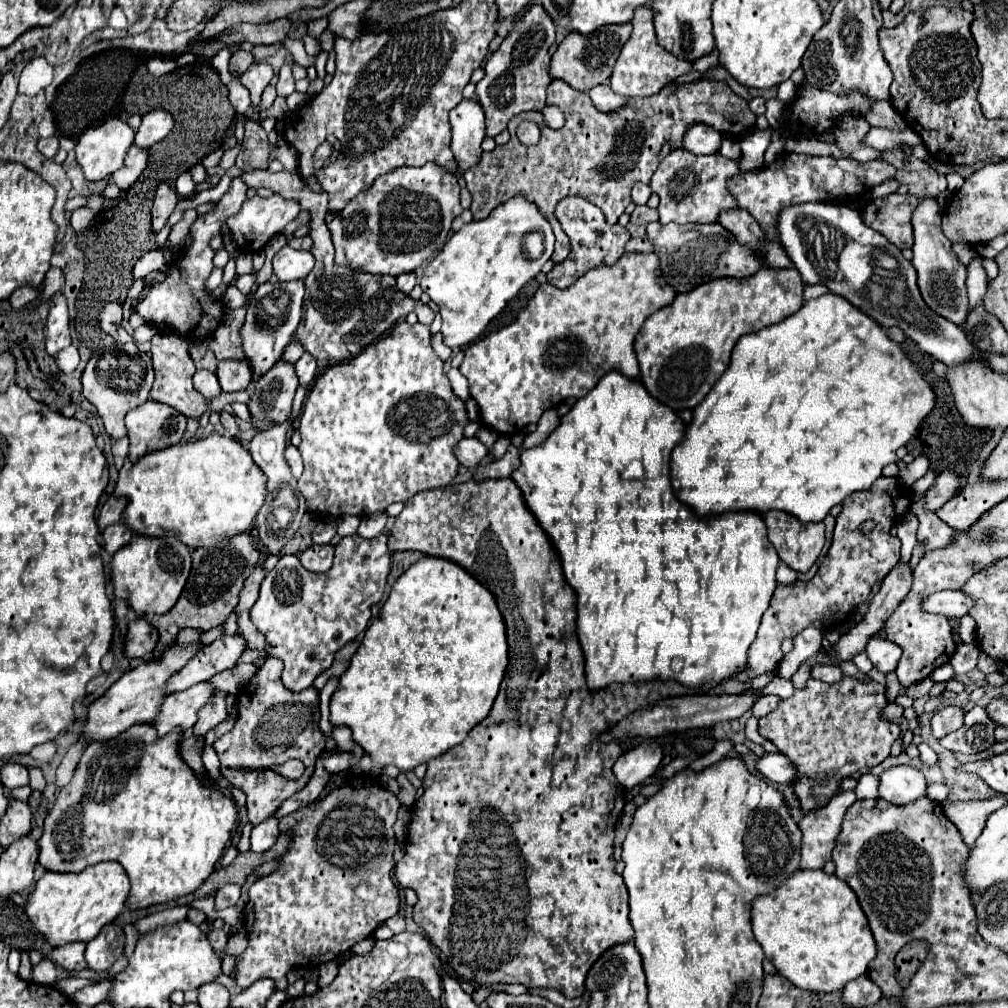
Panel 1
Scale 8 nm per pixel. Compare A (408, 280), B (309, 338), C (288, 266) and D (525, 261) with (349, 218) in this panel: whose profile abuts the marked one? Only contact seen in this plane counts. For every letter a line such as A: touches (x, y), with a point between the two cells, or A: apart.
A: touches (404, 272)
B: touches (348, 266)
C: apart
D: touches (438, 251)

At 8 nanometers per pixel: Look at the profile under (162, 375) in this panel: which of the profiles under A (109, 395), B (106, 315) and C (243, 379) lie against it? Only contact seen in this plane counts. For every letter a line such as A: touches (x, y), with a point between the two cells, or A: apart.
A: touches (154, 375)
B: apart
C: touches (236, 391)

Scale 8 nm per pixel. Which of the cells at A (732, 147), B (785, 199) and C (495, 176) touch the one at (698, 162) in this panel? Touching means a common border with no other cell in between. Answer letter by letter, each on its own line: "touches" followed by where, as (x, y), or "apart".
A: touches (727, 157)
B: touches (729, 191)
C: touches (653, 172)

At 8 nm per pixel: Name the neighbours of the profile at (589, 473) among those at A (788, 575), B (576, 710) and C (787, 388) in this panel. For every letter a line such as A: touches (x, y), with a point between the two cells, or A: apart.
A: touches (776, 572)
B: touches (576, 607)
C: touches (686, 502)

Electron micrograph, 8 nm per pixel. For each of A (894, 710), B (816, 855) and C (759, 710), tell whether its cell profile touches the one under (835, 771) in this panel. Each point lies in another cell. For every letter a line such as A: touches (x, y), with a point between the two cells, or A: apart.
A: touches (881, 717)
B: touches (825, 805)
C: touches (771, 711)

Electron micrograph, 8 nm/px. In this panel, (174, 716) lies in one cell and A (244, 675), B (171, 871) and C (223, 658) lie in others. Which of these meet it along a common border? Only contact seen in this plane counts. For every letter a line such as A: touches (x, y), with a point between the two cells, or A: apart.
A: touches (213, 686)
B: touches (168, 732)
C: touches (190, 686)

